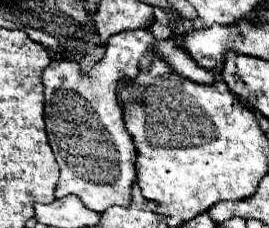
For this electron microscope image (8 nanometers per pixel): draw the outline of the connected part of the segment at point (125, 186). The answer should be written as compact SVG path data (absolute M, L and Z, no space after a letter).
M145 29L121 31L111 37L103 59L91 69L89 77L83 77L79 65L73 61L51 63L43 71L45 87L45 127L49 135L49 145L57 157L61 177L57 183L57 195L79 195L81 201L93 211L105 211L111 205L127 205L131 195L131 185L135 181L135 145L127 129L123 127L123 113L115 99L115 87L121 75L135 79L139 75L139 59L151 51L159 55L173 71L181 73L185 79L195 83L211 85L215 77L199 67L183 49L181 39L167 39L173 47L167 51L163 41L157 41Z

